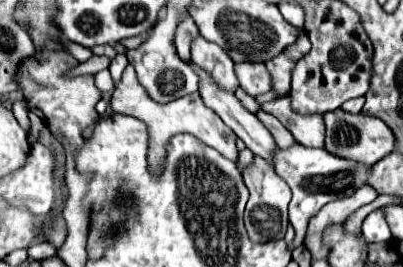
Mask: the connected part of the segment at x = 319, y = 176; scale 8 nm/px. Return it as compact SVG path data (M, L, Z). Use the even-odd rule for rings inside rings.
M292 145L288 149L276 149L272 153L272 163L274 163L276 173L286 181L286 185L292 191L290 223L296 229L296 237L294 237L292 245L288 245L288 251L294 251L304 243L308 219L312 217L312 213L316 213L328 201L352 195L358 187L362 187L366 183L368 173L370 173L368 165L348 161L342 157L334 157L324 149L308 149L302 145Z

